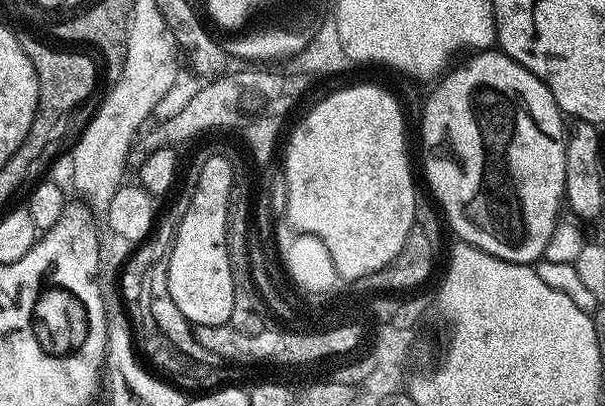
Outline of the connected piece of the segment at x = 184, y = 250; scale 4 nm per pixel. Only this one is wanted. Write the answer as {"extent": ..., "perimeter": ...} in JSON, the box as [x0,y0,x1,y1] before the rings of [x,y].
{"extent":[167,158,236,327],"perimeter":[[[220,158],[204,166],[203,177],[199,181],[200,189],[194,189],[187,198],[187,211],[175,230],[175,240],[171,244],[171,255],[167,261],[167,294],[171,302],[196,327],[221,326],[232,321],[236,309],[231,307],[231,295],[235,291],[231,286],[227,271],[227,260],[223,252],[223,211],[226,210],[227,186],[230,186],[230,170]]]}

